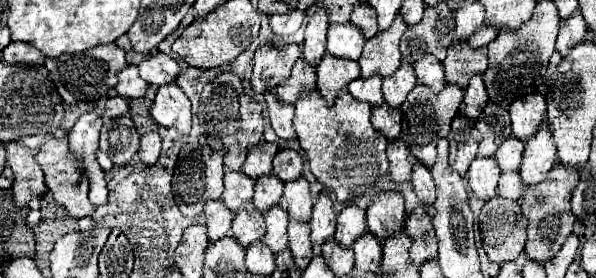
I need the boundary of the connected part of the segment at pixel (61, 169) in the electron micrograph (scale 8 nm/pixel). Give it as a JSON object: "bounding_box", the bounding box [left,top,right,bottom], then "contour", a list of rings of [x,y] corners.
{"bounding_box":[36,139,94,219],"contour":[[[50,139],[48,143],[44,143],[40,147],[40,151],[36,153],[36,163],[42,167],[44,177],[46,177],[46,187],[50,189],[50,193],[54,195],[56,203],[60,203],[70,217],[74,219],[82,219],[94,213],[94,205],[88,201],[88,181],[86,177],[80,173],[80,161],[76,161],[76,157],[72,157],[68,153],[68,139]]]}

